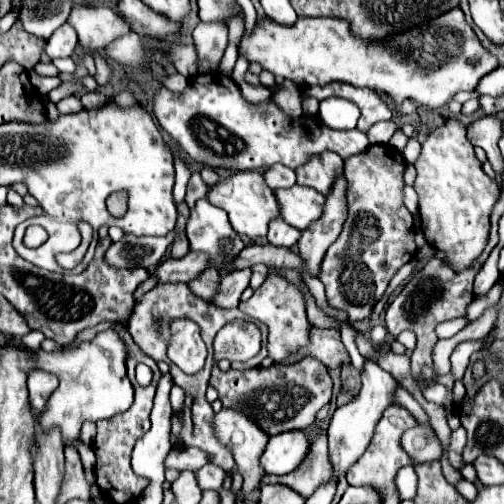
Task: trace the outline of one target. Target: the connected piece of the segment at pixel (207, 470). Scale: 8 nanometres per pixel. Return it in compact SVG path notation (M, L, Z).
M205 464L203 468L199 468L195 472L195 478L197 478L197 484L201 490L221 490L221 484L223 484L223 478L225 478L225 470L213 466L213 464Z

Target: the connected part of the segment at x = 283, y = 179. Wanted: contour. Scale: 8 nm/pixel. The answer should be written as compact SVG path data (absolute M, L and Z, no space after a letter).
M275 164L275 168L269 168L263 172L265 182L269 184L269 188L289 188L295 184L295 172L283 164Z

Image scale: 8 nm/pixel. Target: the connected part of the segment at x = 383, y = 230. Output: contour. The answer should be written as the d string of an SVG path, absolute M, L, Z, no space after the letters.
M369 146L365 152L351 156L345 160L345 178L347 178L347 204L349 204L349 216L347 222L343 224L343 232L339 238L329 246L319 278L325 284L327 292L327 302L335 310L343 310L347 314L347 322L359 322L371 316L375 302L379 302L391 282L391 278L397 274L397 270L413 260L417 246L415 246L415 234L411 232L413 228L413 216L403 204L403 170L405 170L405 158L397 150L397 160L395 160L395 148L391 146Z

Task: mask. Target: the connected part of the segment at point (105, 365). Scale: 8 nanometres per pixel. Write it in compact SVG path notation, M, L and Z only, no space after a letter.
M113 328L101 332L99 338L81 342L73 348L61 348L53 352L39 348L31 354L37 368L49 370L59 378L59 388L49 398L49 408L45 408L45 414L41 414L41 424L45 424L45 428L59 426L65 442L79 438L79 430L85 420L113 418L115 414L129 410L133 404L133 386L127 378L125 366L127 348Z

